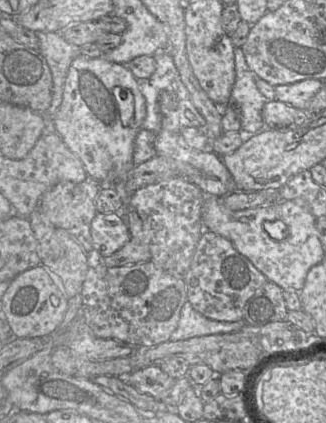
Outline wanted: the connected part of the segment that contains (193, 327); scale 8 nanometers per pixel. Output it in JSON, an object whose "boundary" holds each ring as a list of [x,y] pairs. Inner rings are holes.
{"boundary":[[[189,301],[182,307],[178,326],[170,341],[187,340],[194,337],[239,332],[246,325],[242,319],[236,322],[216,321],[196,311]]]}

